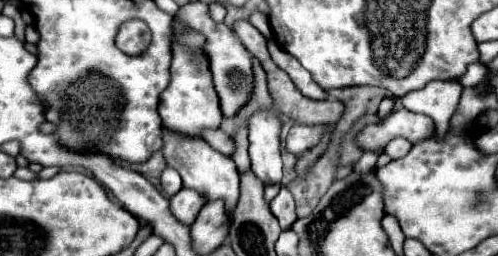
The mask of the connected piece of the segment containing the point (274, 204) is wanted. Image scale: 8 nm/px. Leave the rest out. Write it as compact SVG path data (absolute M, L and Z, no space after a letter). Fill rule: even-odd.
M282 186L282 190L278 192L278 196L270 202L272 214L278 218L282 230L290 228L292 222L296 220L296 212L294 212L294 198L290 194L290 190L286 190L286 186Z

